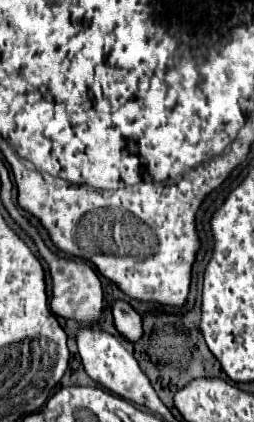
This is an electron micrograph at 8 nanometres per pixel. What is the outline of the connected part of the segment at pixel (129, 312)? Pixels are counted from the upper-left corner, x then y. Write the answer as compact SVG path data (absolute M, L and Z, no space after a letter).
M116 301L114 307L112 307L112 313L114 313L114 325L118 329L118 333L130 341L130 343L136 343L142 339L144 331L142 331L142 319L140 315L124 301Z

